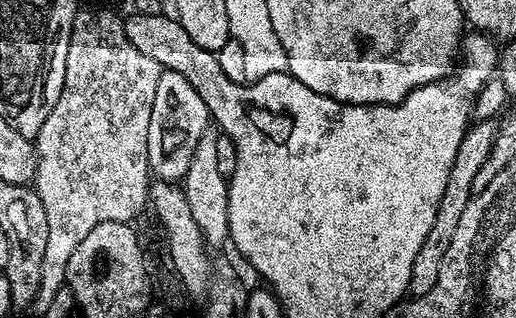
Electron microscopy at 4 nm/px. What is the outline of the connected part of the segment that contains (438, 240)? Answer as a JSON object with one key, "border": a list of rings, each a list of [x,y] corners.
{"border":[[[476,121],[470,125],[459,146],[459,152],[455,158],[455,164],[451,166],[451,176],[447,178],[447,188],[443,192],[443,200],[439,200],[439,212],[435,212],[435,224],[431,232],[427,232],[427,240],[423,240],[423,248],[419,248],[419,256],[415,256],[415,268],[411,268],[411,280],[409,281],[408,293],[413,296],[431,292],[439,277],[440,264],[443,263],[443,256],[455,237],[455,227],[459,219],[463,217],[463,211],[467,204],[473,199],[475,193],[473,185],[475,176],[483,168],[487,156],[491,156],[493,141],[497,135],[498,123],[496,121]]]}

